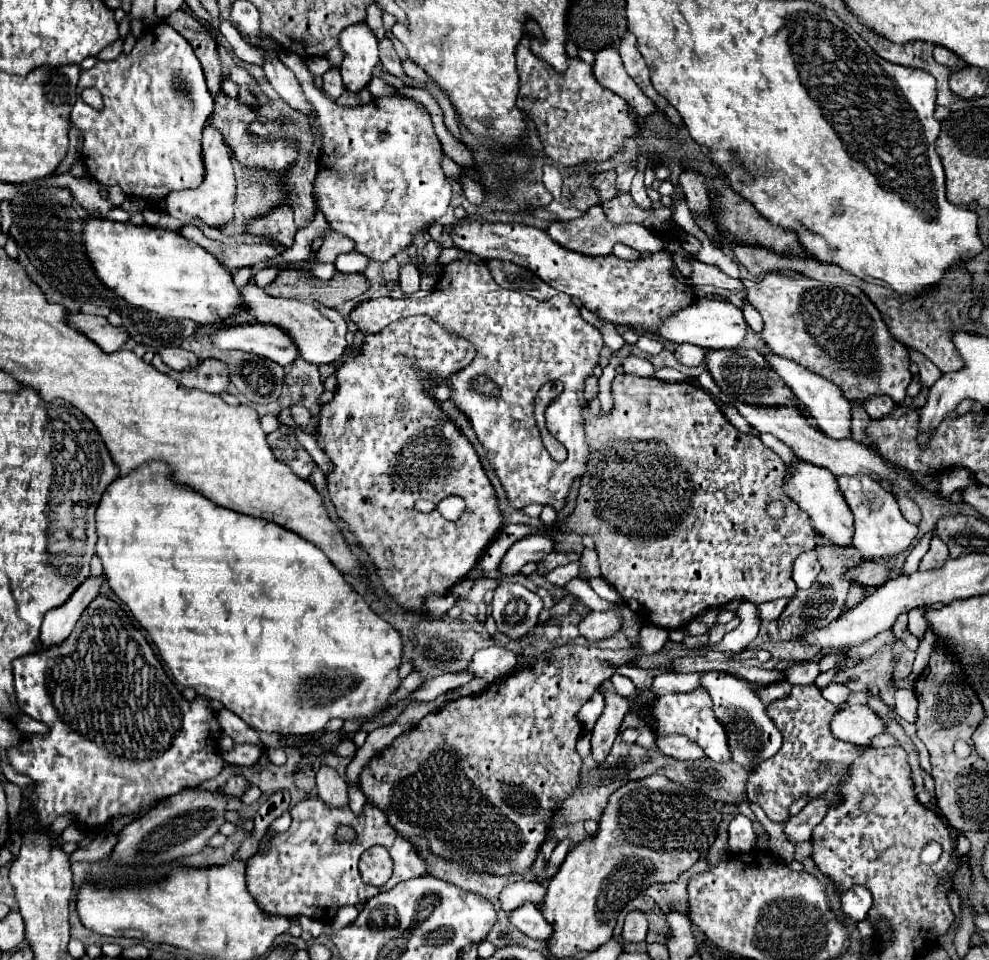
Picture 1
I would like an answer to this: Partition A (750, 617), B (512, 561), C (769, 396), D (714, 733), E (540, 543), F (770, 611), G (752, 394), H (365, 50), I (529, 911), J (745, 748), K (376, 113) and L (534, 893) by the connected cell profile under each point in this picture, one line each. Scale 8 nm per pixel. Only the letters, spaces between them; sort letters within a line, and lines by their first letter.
A
B E
C G
D
F
H
I
J
K
L

